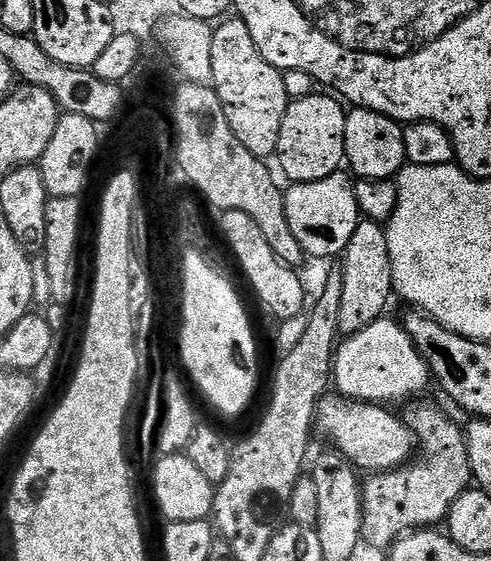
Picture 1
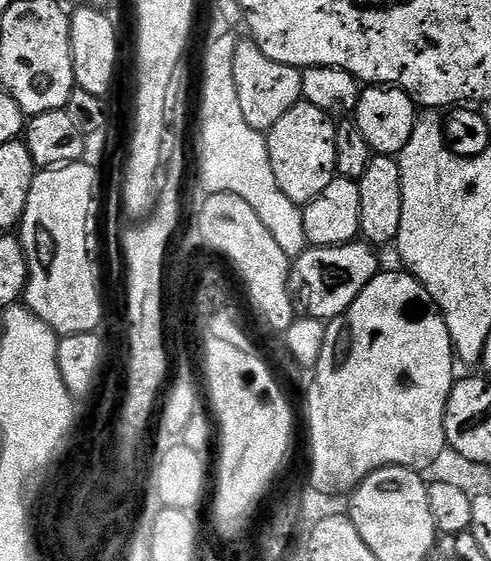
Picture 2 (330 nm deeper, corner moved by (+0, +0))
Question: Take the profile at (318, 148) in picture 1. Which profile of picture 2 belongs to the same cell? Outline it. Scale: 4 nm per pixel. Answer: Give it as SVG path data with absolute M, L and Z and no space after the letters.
M301 102L295 104L266 133L270 166L274 166L274 178L278 178L278 190L290 198L290 202L301 206L309 204L330 182L336 179L336 141L337 121L328 113L318 110L318 106Z

